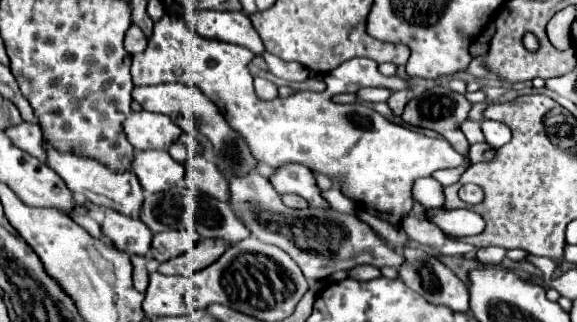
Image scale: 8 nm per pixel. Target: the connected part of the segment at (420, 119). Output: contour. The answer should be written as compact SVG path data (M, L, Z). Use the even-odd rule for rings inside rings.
M438 85L438 87L430 89L430 91L414 97L414 99L406 105L406 109L404 109L404 113L402 113L402 119L404 119L408 125L424 127L424 129L432 129L432 131L440 133L460 155L468 157L470 143L468 143L468 139L464 137L464 133L460 131L460 125L462 125L462 121L468 119L470 109L472 109L472 103L470 103L464 95L454 93L454 91Z

